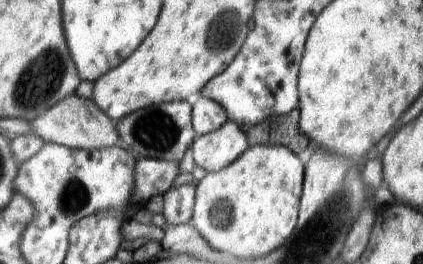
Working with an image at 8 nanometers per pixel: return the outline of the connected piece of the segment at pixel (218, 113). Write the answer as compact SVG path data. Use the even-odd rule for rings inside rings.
M195 97L192 101L192 127L196 136L218 131L229 117L219 103L207 97Z

